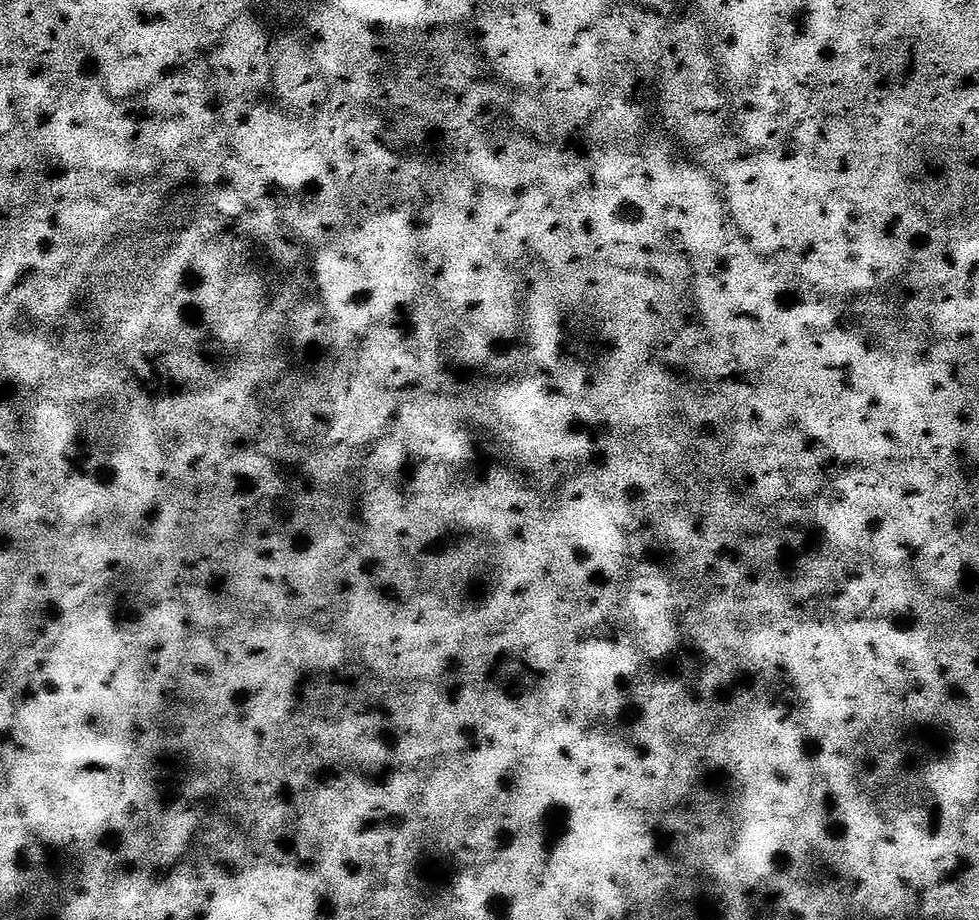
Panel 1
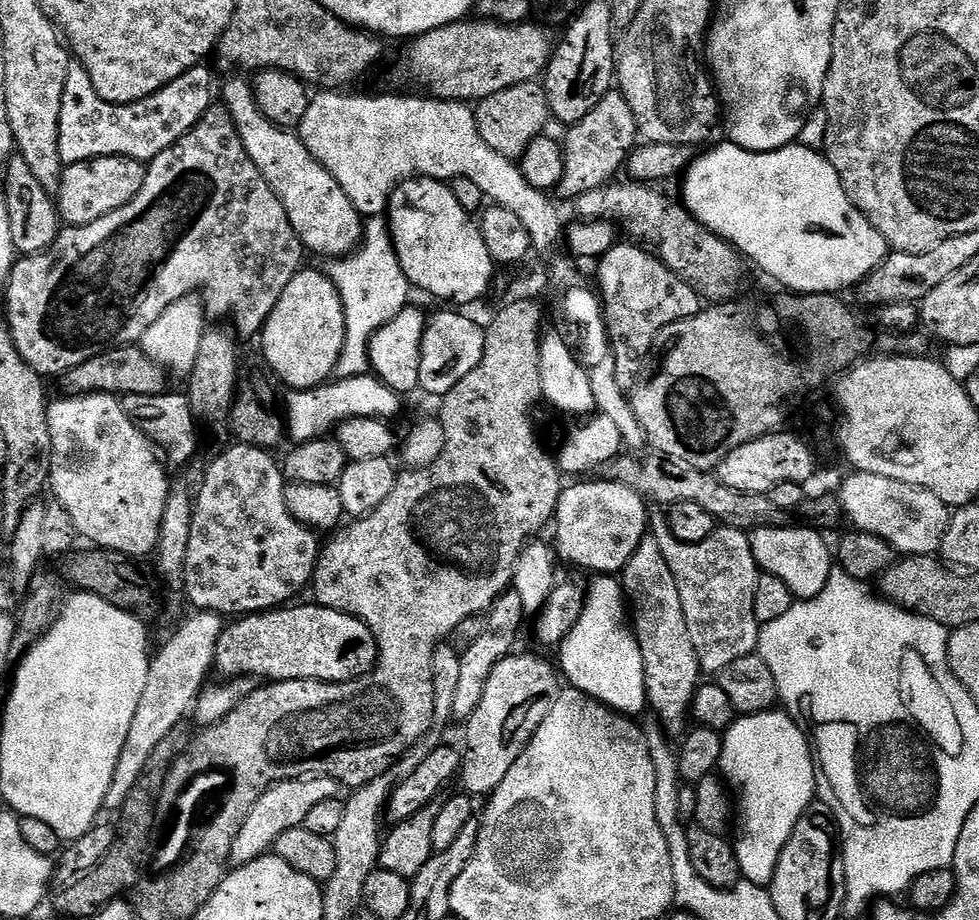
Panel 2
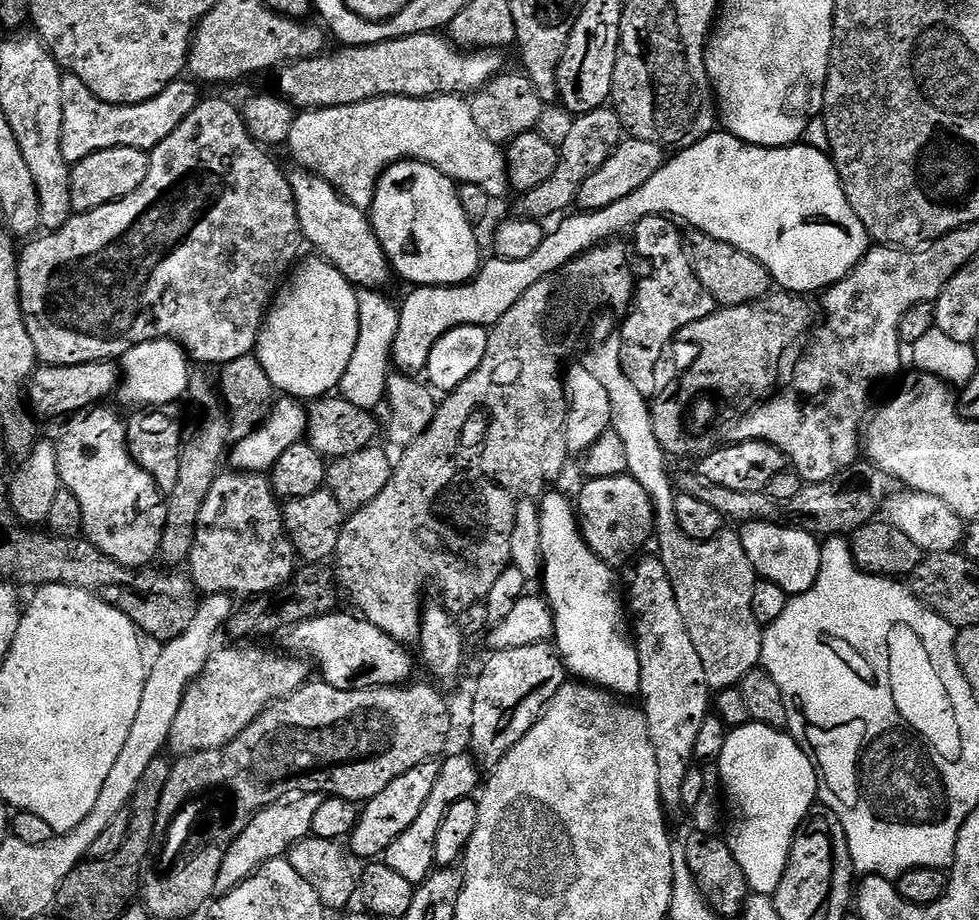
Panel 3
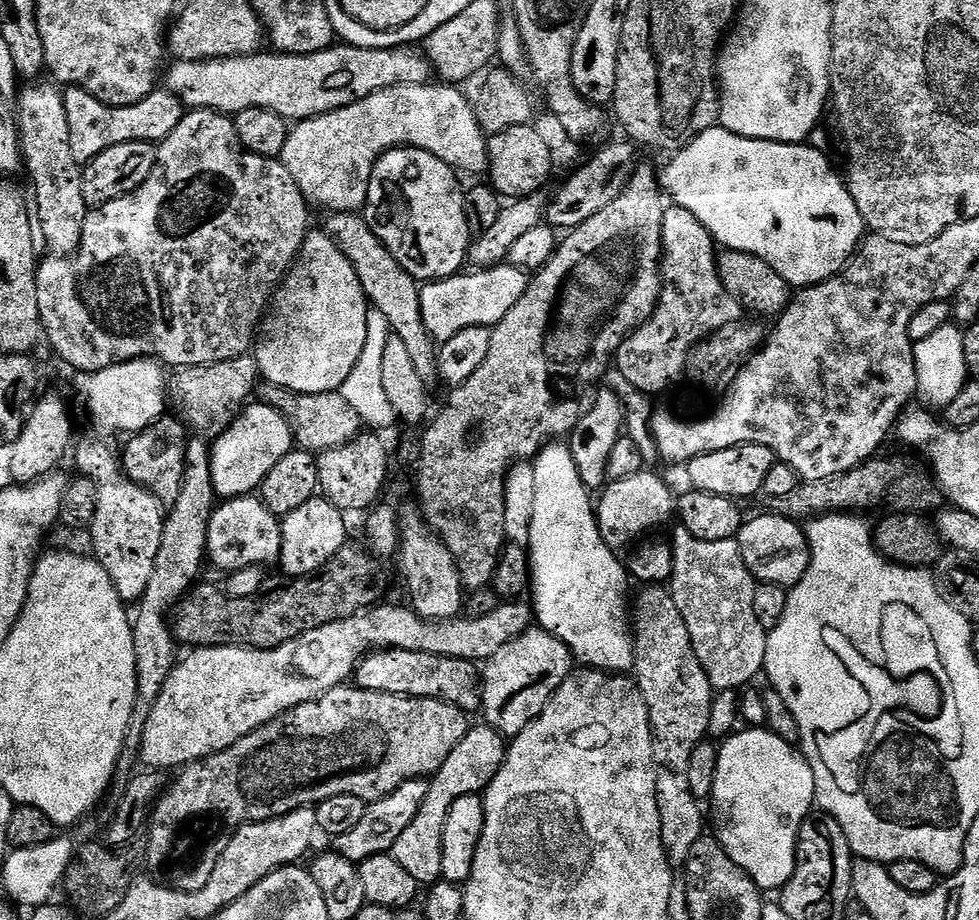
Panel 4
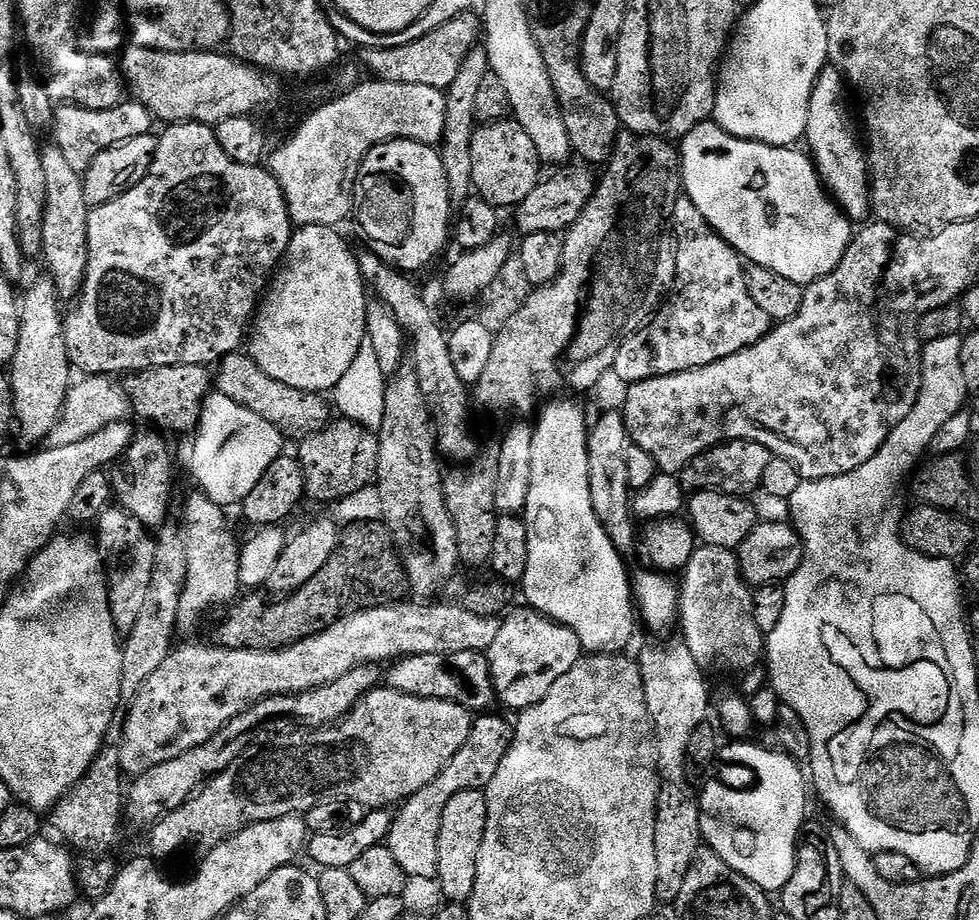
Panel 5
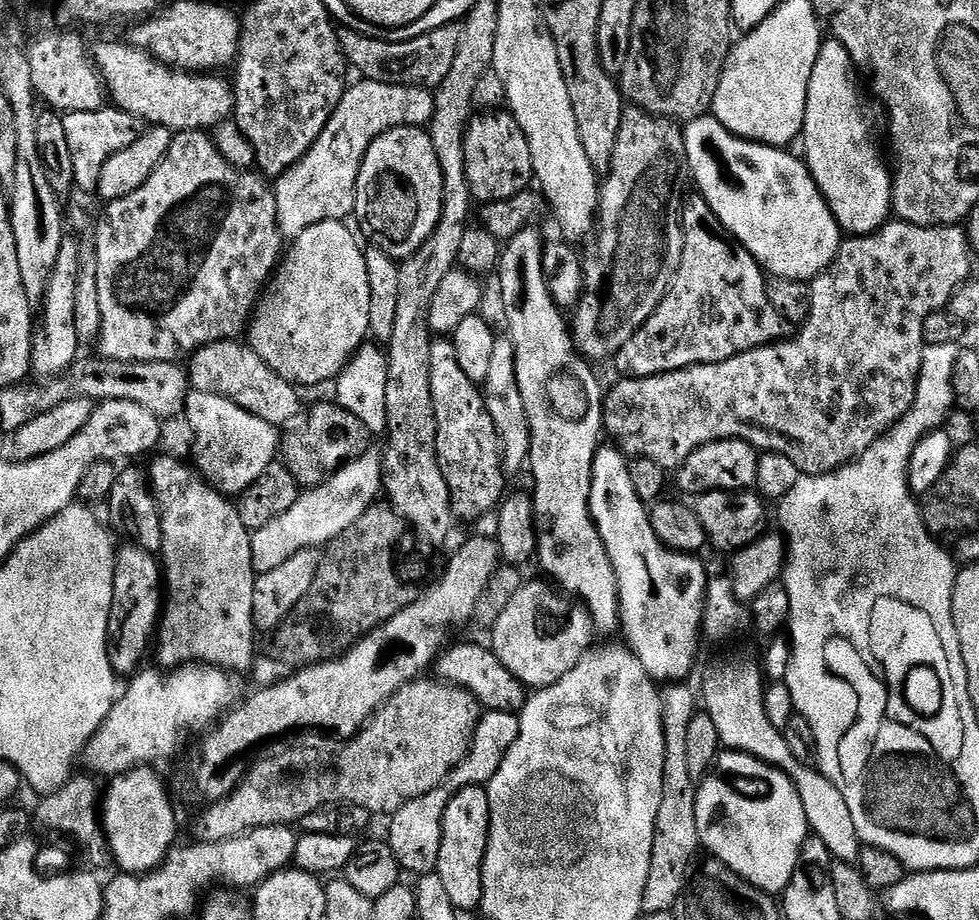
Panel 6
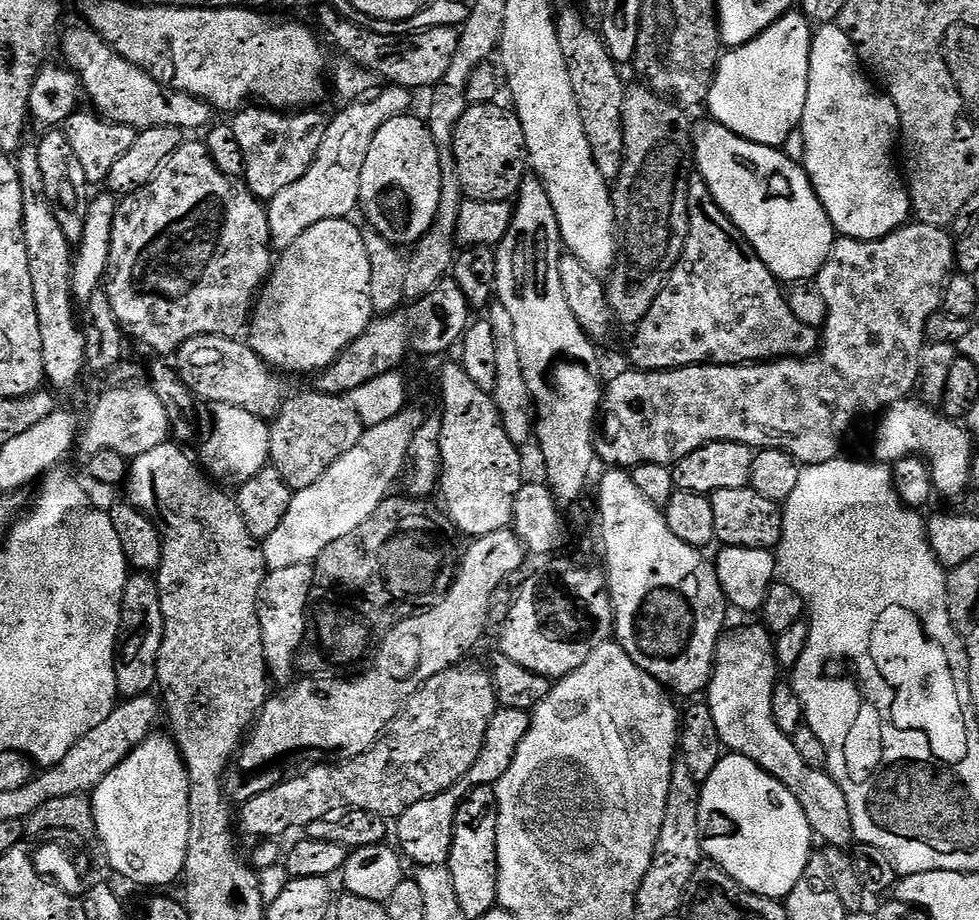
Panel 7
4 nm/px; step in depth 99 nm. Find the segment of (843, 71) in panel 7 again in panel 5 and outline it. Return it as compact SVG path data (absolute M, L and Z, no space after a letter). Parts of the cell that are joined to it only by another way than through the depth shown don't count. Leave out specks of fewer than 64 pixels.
M835 66L825 67L810 98L806 144L812 147L810 152L814 157L816 170L840 211L853 222L864 222L872 212L870 165L861 137L859 140L852 133L852 120L848 117L847 106L844 105L844 88L846 89L846 84L840 69Z

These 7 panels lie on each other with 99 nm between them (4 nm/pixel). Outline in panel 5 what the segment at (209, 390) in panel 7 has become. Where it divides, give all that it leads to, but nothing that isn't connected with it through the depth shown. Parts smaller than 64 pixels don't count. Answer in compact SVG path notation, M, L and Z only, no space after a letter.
M243 351L225 356L218 365L218 371L214 376L215 391L226 394L226 398L254 410L256 414L280 429L285 437L314 436L327 428L333 419L333 409L321 393L294 390L294 386L286 386L286 382L278 382L278 378L270 378L270 374L266 374L266 370L262 370L262 366L258 366L258 362L254 362L251 355Z

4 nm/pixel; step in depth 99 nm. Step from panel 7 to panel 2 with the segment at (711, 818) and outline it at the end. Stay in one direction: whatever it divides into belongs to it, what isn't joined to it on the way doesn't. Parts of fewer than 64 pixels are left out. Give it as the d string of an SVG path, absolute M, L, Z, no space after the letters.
M783 710L759 712L753 716L740 716L736 723L733 724L727 732L723 733L723 743L718 768L722 773L723 779L730 785L731 791L735 793L735 795L736 792L740 795L740 804L738 800L738 824L740 820L740 833L737 834L736 840L734 839L734 847L736 849L736 857L738 858L738 866L740 867L740 875L743 879L748 880L752 884L768 886L771 885L772 879L774 878L774 870L778 866L778 858L782 854L782 850L786 846L790 834L794 834L794 826L798 826L802 814L805 810L812 807L818 796L818 769L816 767L812 746L804 729Z

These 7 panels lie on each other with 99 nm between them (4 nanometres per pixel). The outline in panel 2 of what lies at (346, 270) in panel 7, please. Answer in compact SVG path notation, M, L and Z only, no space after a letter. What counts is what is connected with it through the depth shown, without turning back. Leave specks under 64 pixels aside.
M305 267L294 278L290 278L290 286L286 286L286 290L282 290L282 298L278 298L278 306L274 306L274 310L270 314L270 318L264 323L262 333L262 341L264 340L264 360L269 364L271 375L275 376L281 385L287 386L292 390L301 388L318 388L321 384L327 384L333 379L336 367L340 361L340 355L344 350L346 342L346 318L344 317L344 303L338 294L338 290L334 286L334 282L328 277L327 271L320 270L315 272L314 269Z

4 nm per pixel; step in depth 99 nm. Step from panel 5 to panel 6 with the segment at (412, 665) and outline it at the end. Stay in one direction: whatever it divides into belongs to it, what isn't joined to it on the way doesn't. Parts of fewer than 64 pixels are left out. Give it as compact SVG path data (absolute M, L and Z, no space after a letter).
M454 644L441 651L434 665L435 675L439 679L446 684L467 688L487 711L518 714L524 709L530 695L529 689L502 664L491 647L484 645L483 648L480 644Z

